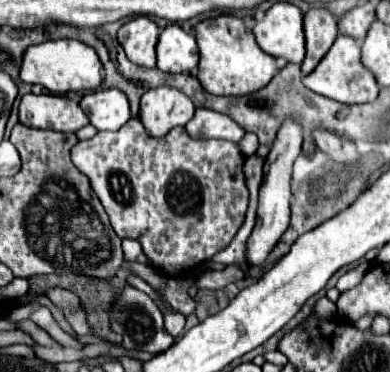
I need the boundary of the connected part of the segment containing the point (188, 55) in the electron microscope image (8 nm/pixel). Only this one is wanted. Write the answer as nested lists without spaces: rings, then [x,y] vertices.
[[[177,23],[167,25],[157,43],[157,67],[163,73],[195,73],[199,49],[195,37],[183,31]]]

